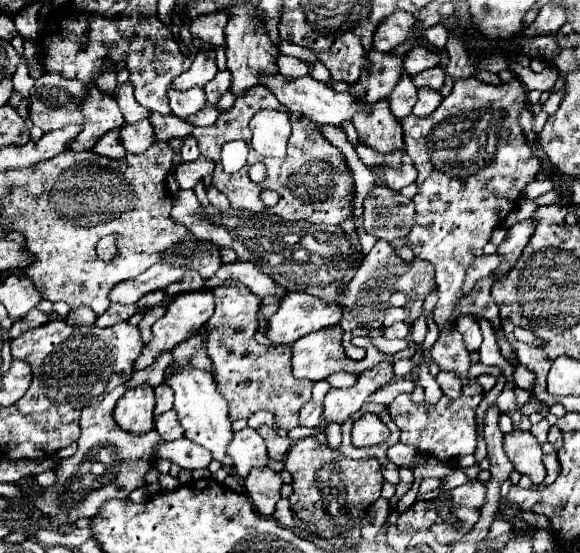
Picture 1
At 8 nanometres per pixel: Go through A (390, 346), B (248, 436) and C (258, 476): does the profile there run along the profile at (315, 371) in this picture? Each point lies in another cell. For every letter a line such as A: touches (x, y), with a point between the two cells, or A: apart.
A: touches (386, 353)
B: apart
C: apart

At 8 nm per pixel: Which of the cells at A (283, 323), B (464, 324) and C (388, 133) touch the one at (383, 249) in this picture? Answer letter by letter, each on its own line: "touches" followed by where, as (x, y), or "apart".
A: touches (341, 313)
B: apart
C: apart

